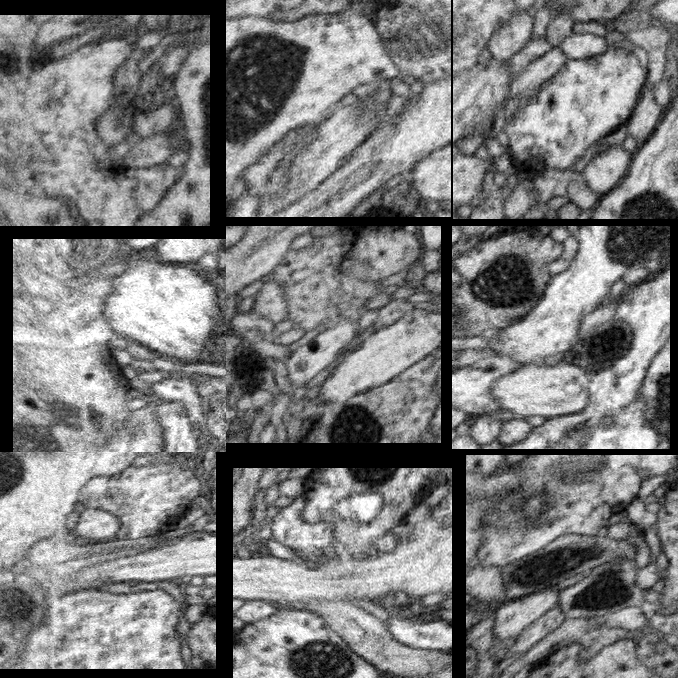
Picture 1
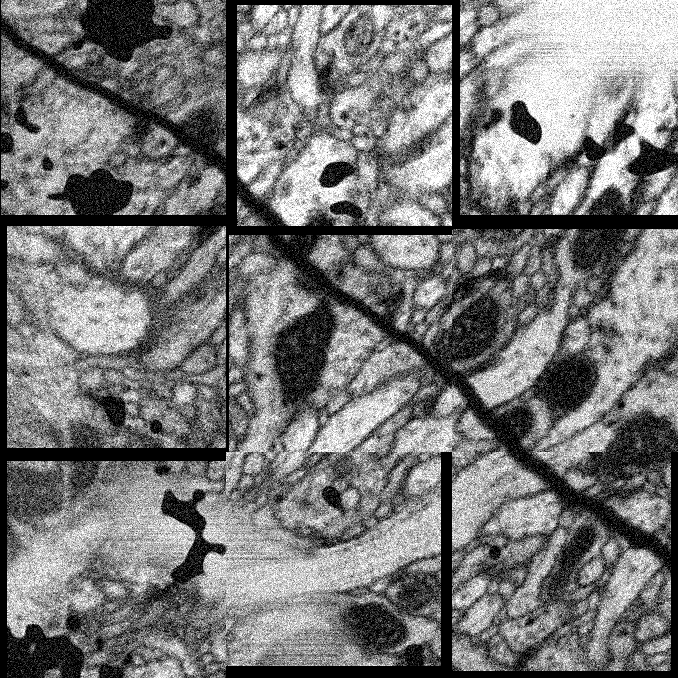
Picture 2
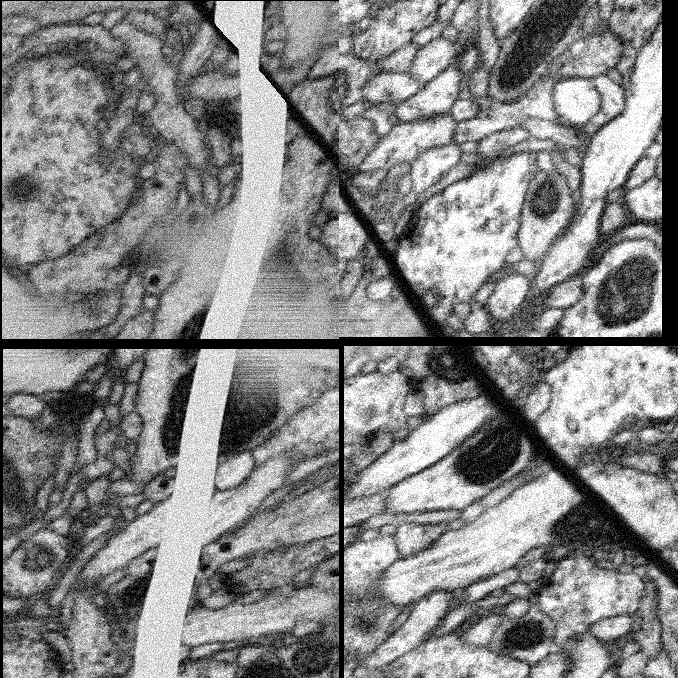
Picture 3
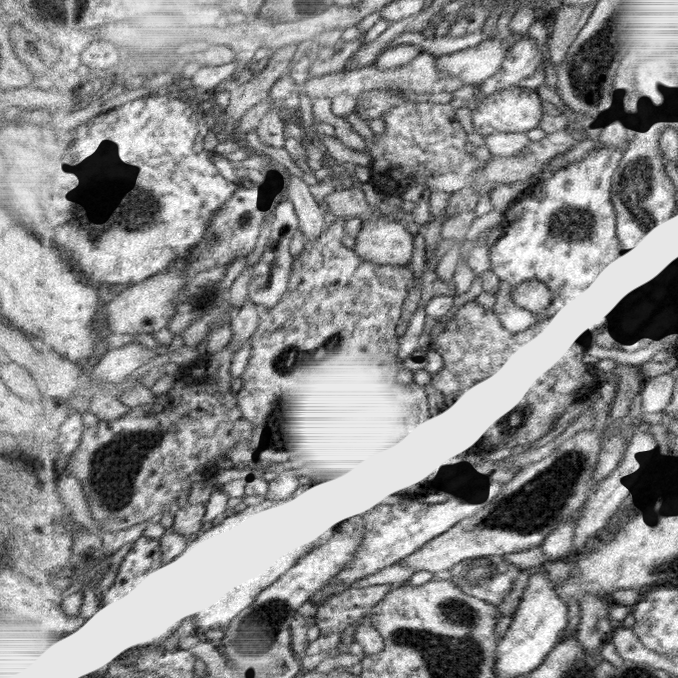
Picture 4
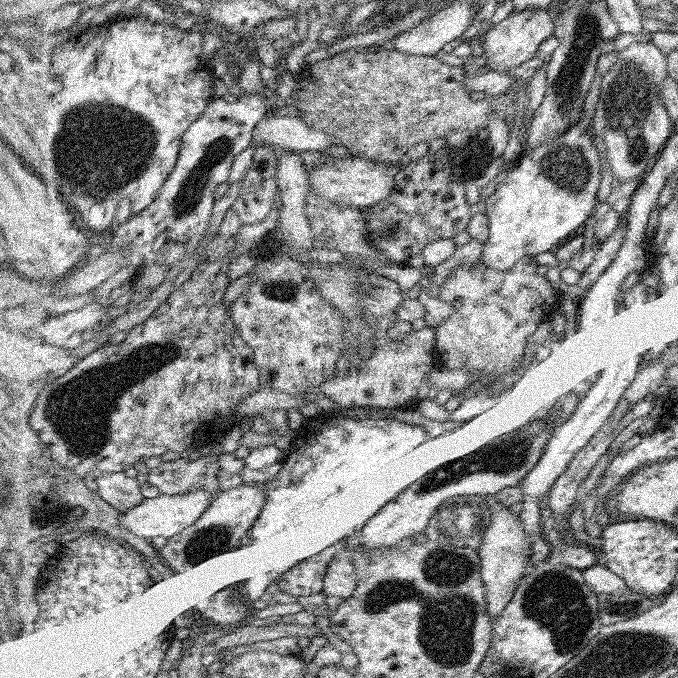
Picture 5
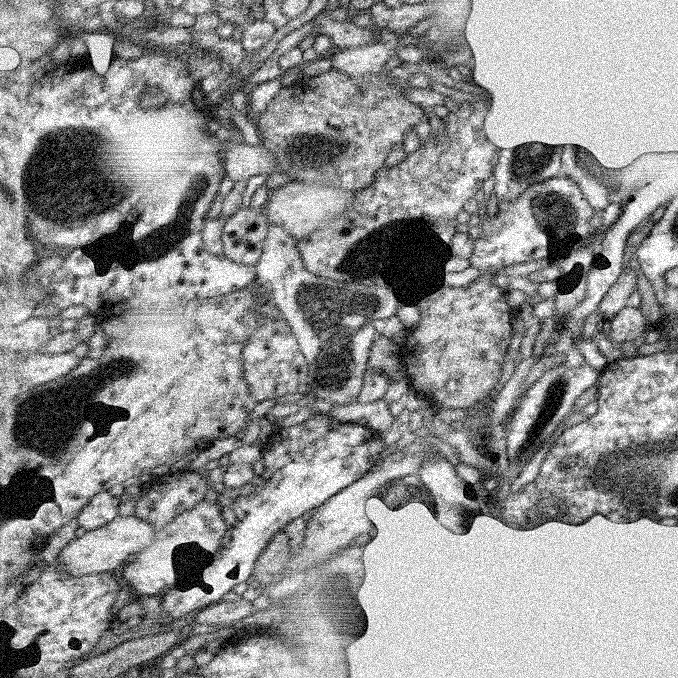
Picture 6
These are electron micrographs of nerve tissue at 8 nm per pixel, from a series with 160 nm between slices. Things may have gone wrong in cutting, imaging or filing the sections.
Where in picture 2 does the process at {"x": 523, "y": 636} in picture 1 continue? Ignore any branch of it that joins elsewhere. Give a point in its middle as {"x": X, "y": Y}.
{"x": 525, "y": 599}

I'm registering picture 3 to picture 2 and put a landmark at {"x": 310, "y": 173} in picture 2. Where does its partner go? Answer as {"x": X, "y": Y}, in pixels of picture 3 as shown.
{"x": 289, "y": 189}

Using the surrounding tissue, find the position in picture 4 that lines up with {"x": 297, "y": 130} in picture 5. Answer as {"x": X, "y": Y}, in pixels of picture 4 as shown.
{"x": 314, "y": 198}

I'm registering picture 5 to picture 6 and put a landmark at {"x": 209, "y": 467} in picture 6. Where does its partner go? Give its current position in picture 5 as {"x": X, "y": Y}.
{"x": 231, "y": 456}

